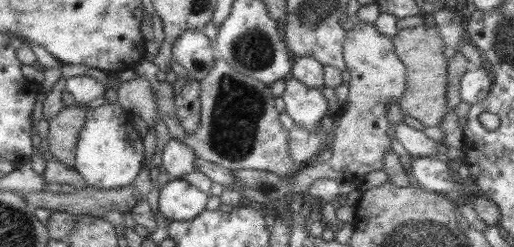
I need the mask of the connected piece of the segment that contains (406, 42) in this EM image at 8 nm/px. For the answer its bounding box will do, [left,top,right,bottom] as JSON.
[389,25,449,126]

